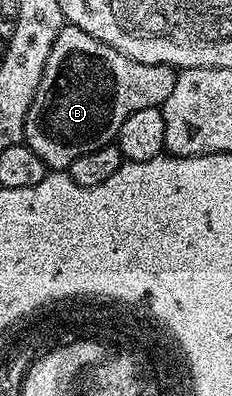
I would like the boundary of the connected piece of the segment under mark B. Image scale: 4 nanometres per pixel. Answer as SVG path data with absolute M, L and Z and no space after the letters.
M65 25L60 35L52 41L50 56L46 56L34 100L26 112L23 145L30 147L47 164L49 171L67 171L68 165L78 160L78 156L113 145L116 134L130 112L139 112L141 108L163 107L166 96L170 96L174 88L176 75L173 67L142 64L118 52L118 48L110 48L110 44L82 32L77 26Z

